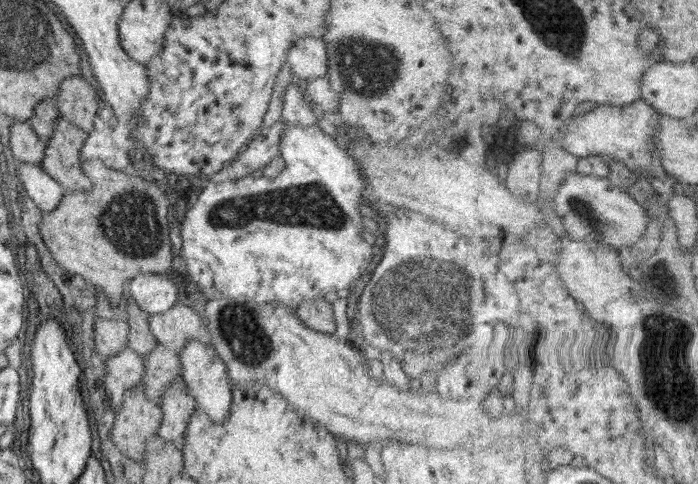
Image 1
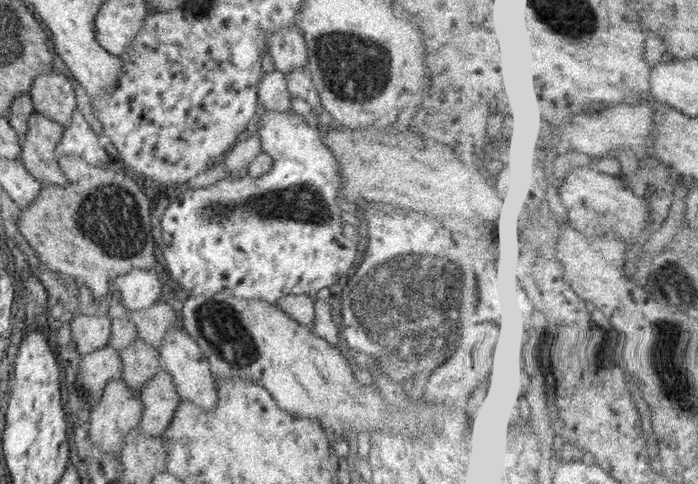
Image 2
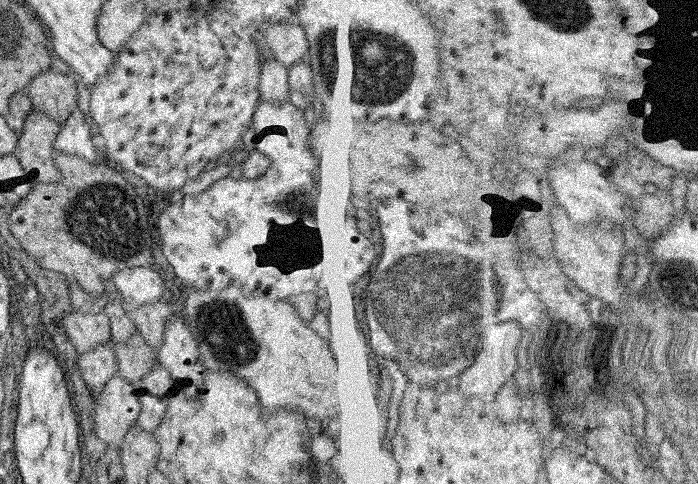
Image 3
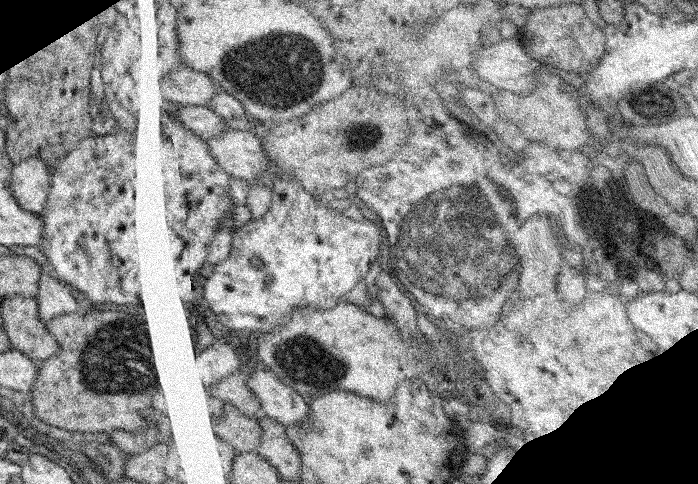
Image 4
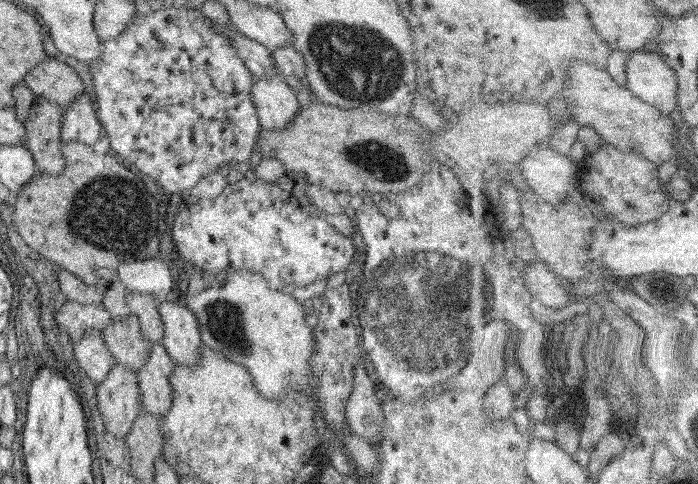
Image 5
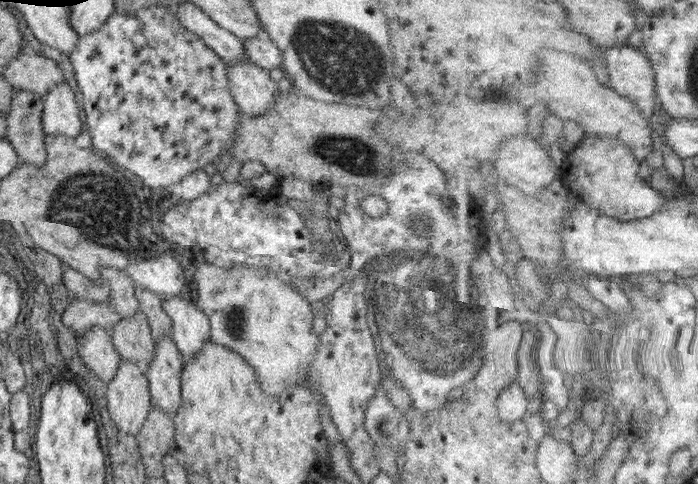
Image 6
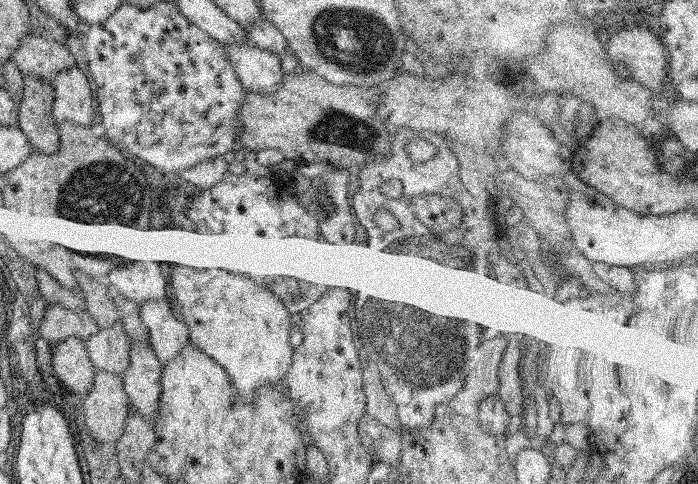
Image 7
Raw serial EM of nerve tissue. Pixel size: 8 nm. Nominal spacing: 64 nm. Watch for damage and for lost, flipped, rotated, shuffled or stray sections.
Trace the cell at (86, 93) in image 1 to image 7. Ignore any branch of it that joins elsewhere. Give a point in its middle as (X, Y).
(43, 57)

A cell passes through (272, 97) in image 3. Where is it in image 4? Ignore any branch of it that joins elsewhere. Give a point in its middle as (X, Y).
(207, 122)

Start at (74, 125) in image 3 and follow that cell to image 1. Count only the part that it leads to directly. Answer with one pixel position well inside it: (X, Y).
(99, 146)

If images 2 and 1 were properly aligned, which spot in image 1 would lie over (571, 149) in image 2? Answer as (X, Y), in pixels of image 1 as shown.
(558, 149)

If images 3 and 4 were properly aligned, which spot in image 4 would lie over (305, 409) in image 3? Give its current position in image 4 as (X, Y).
(425, 382)

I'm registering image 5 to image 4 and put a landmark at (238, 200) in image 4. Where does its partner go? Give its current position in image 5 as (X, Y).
(254, 153)

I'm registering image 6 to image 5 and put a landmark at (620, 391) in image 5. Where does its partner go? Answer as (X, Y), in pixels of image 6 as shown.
(634, 393)

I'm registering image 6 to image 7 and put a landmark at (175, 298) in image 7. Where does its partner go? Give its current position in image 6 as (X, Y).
(192, 287)

